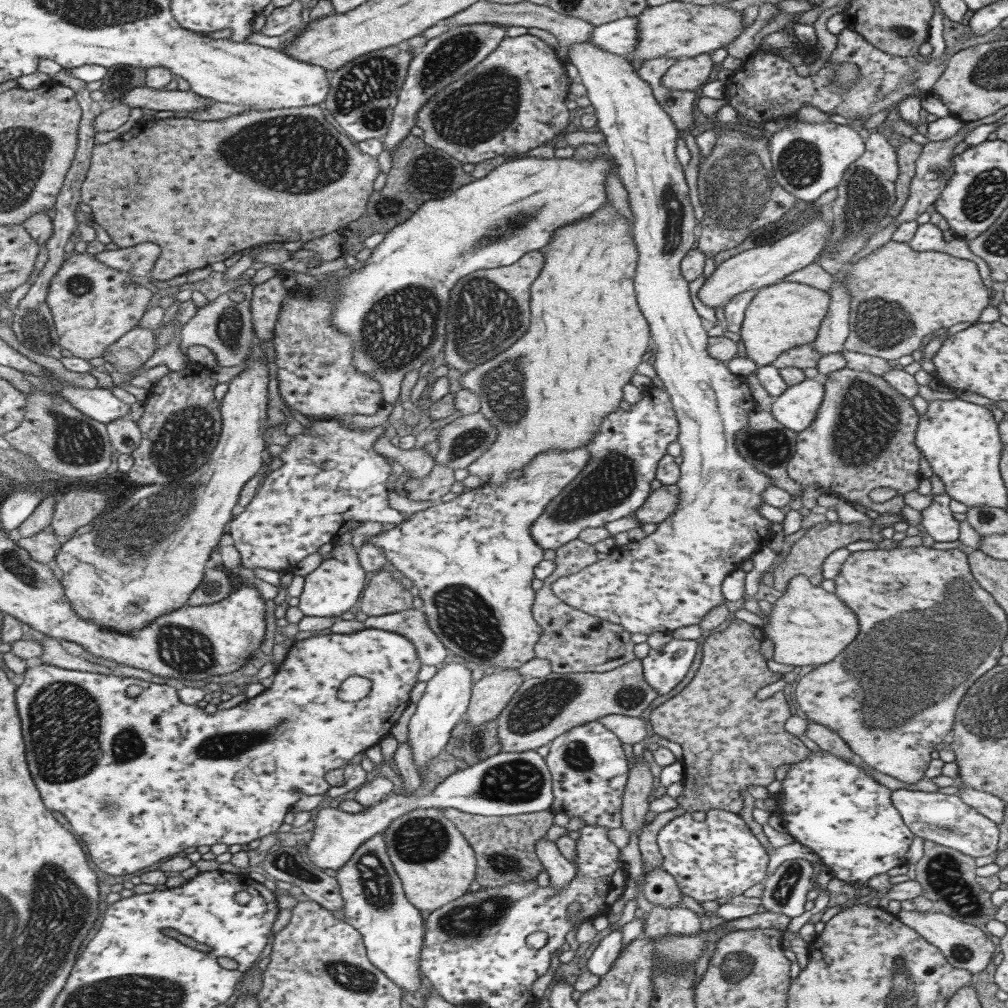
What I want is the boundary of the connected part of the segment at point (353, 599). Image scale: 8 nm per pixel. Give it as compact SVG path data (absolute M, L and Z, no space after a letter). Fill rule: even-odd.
M354 531L344 533L340 542L333 546L332 558L323 560L319 568L304 577L304 591L300 594L298 608L304 613L304 617L321 617L340 620L344 612L358 602L368 582L366 572L358 563L359 548L352 545Z

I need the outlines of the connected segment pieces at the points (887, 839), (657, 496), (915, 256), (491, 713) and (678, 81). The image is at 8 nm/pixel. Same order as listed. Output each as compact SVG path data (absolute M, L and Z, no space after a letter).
M822 749L791 765L784 780L781 780L782 789L776 801L782 824L796 841L812 848L820 856L832 876L843 883L861 886L868 884L868 880L876 874L908 864L906 853L915 837L892 804L893 790L870 777L864 768Z
M677 484L662 485L660 488L651 491L648 499L644 501L644 505L634 512L634 518L643 524L658 524L668 519L670 514L676 511L676 507L680 505L680 496L678 496Z
M896 241L886 242L880 250L868 254L866 258L858 260L856 264L852 264L852 266L848 268L848 280L846 280L846 285L848 285L848 289L850 289L852 302L850 302L850 334L846 341L844 341L844 350L880 357L887 361L898 360L902 358L902 356L911 355L914 351L921 349L936 330L942 330L942 328L948 329L950 326L954 326L954 324L960 324L960 322L970 322L972 325L977 323L978 320L980 320L982 310L995 302L992 299L994 291L986 288L978 272L977 264L971 260L956 258L940 251L916 252L910 248L909 243L899 243Z
M517 668L485 675L473 685L472 697L463 716L468 725L482 725L497 719L519 690L524 678Z
M708 53L694 58L678 58L661 77L661 86L668 91L694 91L710 82L712 57Z

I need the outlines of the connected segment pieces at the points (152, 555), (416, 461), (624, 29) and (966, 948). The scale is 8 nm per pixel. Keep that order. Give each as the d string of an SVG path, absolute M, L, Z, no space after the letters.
M254 338L250 355L248 366L232 378L221 400L222 430L216 448L196 472L177 481L140 486L138 492L122 506L100 515L95 520L93 531L63 541L55 557L62 571L61 584L65 597L83 620L94 622L107 630L132 634L144 629L156 618L186 605L192 592L203 582L204 566L234 517L232 508L236 506L244 484L259 474L265 463L262 452L266 450L267 441L270 371L267 355L258 338Z
M386 435L378 437L374 450L384 456L384 458L391 460L394 465L402 465L404 470L410 472L411 478L422 478L435 467L434 456L430 455L426 450L410 449L404 450L404 447L396 447L389 442Z
M624 17L595 26L588 38L590 43L614 54L628 54L636 50L638 17Z
M900 910L896 914L900 920L920 933L928 942L942 951L948 963L958 969L966 969L973 976L982 974L986 966L990 964L994 956L994 943L990 937L973 924L966 924L944 913L937 913L932 910L926 912Z

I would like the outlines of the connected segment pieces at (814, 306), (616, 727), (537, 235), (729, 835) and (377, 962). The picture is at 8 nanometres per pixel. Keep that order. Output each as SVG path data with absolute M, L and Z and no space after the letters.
M780 281L762 287L748 304L739 332L747 357L761 367L770 365L788 350L814 343L820 324L830 308L830 301L828 292L799 282Z
M608 714L598 721L606 729L614 732L623 743L638 744L648 736L648 727L646 720L641 717L626 716L623 714Z
M598 155L598 157L593 158L592 160L587 160L584 158L576 159L574 157L572 158L536 158L536 157L518 157L518 158L512 158L507 159L504 164L500 164L500 166L494 167L494 170L492 172L488 172L484 178L480 178L478 180L473 180L472 182L469 182L468 184L465 184L464 186L461 186L458 188L458 190L455 190L450 196L447 196L446 198L439 198L436 200L429 200L428 202L424 202L422 206L420 206L420 210L416 212L416 214L413 214L413 216L406 220L404 224L400 224L400 226L396 226L394 230L390 230L386 236L382 236L382 238L379 239L379 243L376 247L373 247L371 250L371 255L368 259L366 259L360 268L356 268L353 272L351 272L348 276L338 277L338 288L336 288L336 291L338 291L338 302L336 302L336 306L334 306L334 312L332 312L332 325L338 324L338 328L342 330L342 332L348 332L350 336L352 336L352 340L354 340L354 349L353 349L353 359L352 363L356 365L356 369L360 371L360 373L364 373L364 375L370 375L370 377L374 377L380 385L382 385L382 395L384 395L385 402L389 402L390 404L394 404L396 400L398 400L399 394L400 394L400 386L402 384L402 380L404 380L404 377L408 372L412 372L412 370L417 370L420 372L421 366L423 364L426 364L427 360L430 359L430 357L434 358L438 353L443 351L446 344L446 319L448 319L448 316L446 316L446 312L448 312L448 298L450 298L450 290L452 290L452 286L462 278L462 276L466 276L467 274L470 274L474 271L479 271L482 269L489 269L489 268L498 268L501 266L508 266L512 263L516 262L519 258L522 258L526 253L531 253L532 251L538 251L543 246L548 245L550 243L550 237L552 237L552 233L554 233L554 230L556 228L560 228L560 226L564 226L564 224L571 224L572 222L578 222L578 220L583 220L584 218L590 218L592 214L596 213L596 210L599 210L603 207L604 201L606 201L606 190L605 190L605 181L607 179L607 175L611 173L611 158L601 158Z
M722 809L706 811L706 818L701 822L694 820L692 814L684 812L665 824L657 837L659 851L663 856L662 868L676 879L681 893L691 896L700 904L707 900L730 898L742 895L754 884L763 882L767 874L770 853L758 841L744 823L739 813Z
M378 832L376 836L360 845L354 851L354 856L336 871L335 879L340 884L340 896L344 898L344 907L342 907L344 922L351 924L362 935L362 942L372 965L386 973L388 978L392 979L402 990L413 992L422 984L420 955L424 946L425 924L420 914L421 910L406 898L400 877L388 856L383 834L384 832Z

